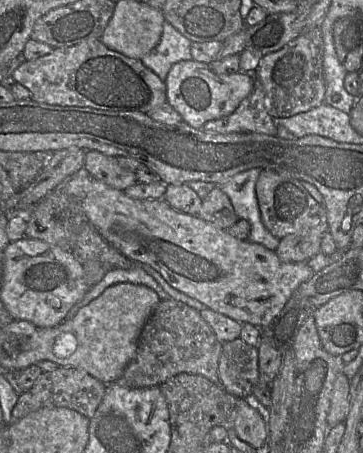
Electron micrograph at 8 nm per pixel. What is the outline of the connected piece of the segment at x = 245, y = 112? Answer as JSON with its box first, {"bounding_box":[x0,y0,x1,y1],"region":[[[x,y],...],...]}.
{"bounding_box":[199,72,278,135],"region":[[[254,72],[254,88],[252,92],[239,104],[237,109],[230,115],[210,120],[204,123],[199,130],[208,133],[260,133],[267,135],[277,135],[278,130],[265,107],[265,91],[261,82],[255,78]]]}

